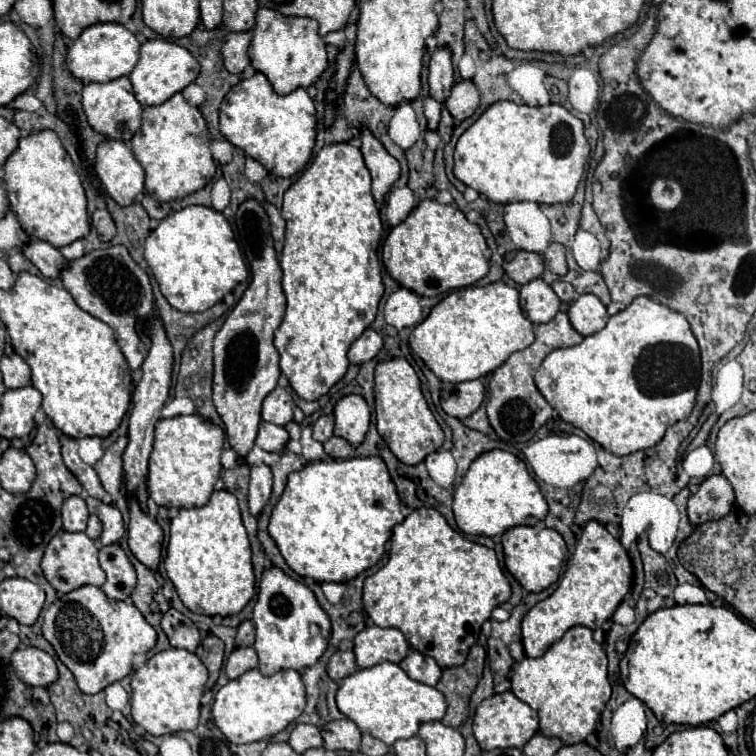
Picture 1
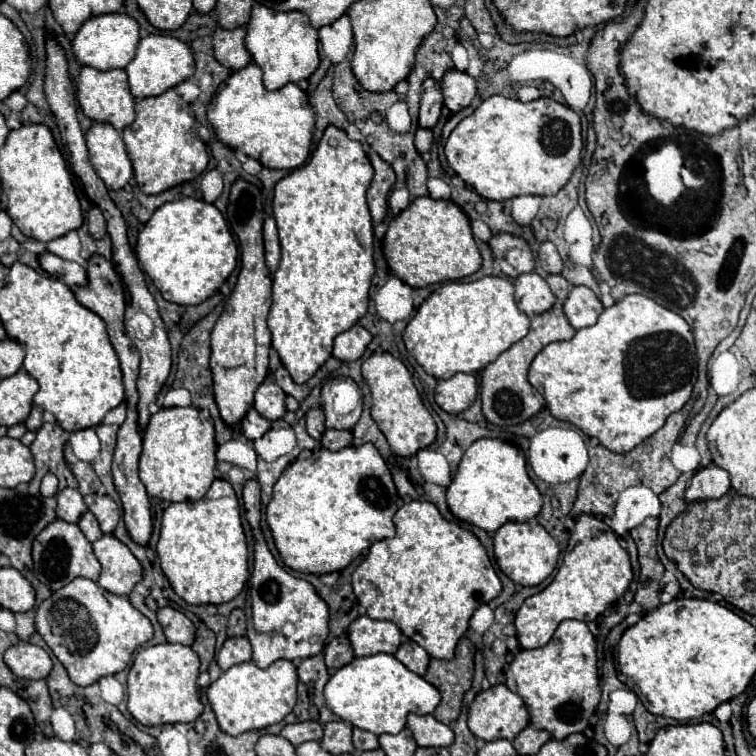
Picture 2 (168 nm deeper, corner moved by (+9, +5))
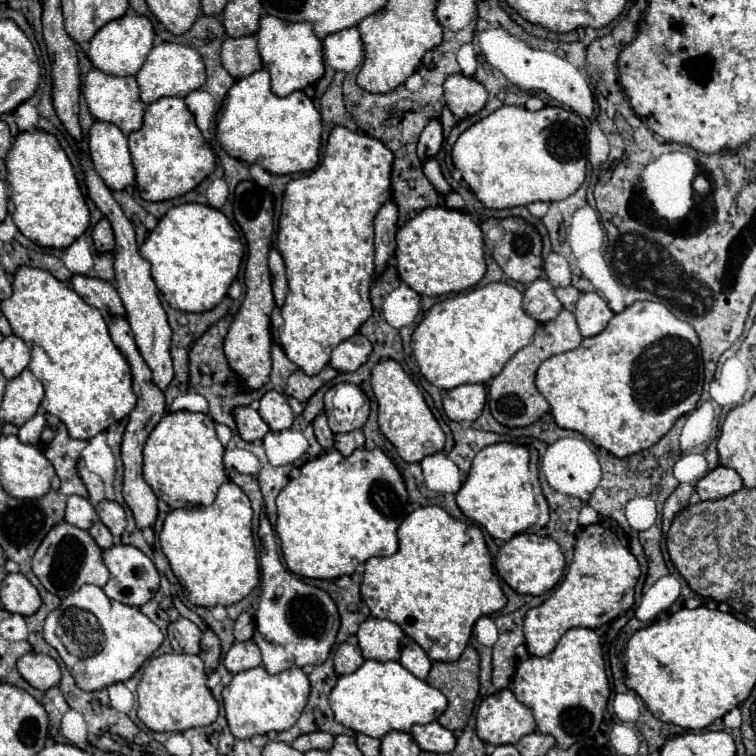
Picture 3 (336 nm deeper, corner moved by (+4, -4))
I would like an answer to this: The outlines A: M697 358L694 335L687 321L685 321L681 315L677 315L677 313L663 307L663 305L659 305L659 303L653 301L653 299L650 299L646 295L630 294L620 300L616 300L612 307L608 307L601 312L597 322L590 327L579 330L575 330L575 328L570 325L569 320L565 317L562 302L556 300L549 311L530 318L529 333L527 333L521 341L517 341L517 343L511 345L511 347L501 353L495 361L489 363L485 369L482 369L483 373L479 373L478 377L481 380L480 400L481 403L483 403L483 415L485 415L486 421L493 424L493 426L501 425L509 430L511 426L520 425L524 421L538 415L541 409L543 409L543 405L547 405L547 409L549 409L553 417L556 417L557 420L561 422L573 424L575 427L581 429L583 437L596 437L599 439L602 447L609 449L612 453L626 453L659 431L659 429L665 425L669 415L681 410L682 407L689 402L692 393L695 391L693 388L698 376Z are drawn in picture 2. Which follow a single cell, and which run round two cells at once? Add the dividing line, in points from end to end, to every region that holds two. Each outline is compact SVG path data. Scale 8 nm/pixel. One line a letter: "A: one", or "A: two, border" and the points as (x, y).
A: two, border (576, 330), (567, 340), (547, 344), (530, 362), (527, 380), (542, 397), (545, 404)

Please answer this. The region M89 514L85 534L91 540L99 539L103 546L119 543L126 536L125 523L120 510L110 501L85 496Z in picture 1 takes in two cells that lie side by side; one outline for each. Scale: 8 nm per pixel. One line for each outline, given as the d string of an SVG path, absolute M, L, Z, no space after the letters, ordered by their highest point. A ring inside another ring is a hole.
M85 496L90 515L96 515L100 518L103 525L102 534L99 537L103 546L119 543L122 537L126 536L125 523L120 510L113 506L110 501L99 500Z
M91 515L88 519L87 528L85 530L85 534L88 535L88 538L91 540L99 539L102 534L103 525L100 521L100 518L96 515Z

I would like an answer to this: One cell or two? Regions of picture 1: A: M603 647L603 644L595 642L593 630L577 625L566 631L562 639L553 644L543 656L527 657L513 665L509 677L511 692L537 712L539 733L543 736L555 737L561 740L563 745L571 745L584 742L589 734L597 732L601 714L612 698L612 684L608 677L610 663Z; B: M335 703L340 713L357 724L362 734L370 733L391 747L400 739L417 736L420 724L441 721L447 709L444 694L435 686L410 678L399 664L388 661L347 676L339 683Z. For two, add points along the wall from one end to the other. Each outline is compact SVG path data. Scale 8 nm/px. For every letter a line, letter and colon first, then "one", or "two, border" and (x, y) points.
A: one
B: one

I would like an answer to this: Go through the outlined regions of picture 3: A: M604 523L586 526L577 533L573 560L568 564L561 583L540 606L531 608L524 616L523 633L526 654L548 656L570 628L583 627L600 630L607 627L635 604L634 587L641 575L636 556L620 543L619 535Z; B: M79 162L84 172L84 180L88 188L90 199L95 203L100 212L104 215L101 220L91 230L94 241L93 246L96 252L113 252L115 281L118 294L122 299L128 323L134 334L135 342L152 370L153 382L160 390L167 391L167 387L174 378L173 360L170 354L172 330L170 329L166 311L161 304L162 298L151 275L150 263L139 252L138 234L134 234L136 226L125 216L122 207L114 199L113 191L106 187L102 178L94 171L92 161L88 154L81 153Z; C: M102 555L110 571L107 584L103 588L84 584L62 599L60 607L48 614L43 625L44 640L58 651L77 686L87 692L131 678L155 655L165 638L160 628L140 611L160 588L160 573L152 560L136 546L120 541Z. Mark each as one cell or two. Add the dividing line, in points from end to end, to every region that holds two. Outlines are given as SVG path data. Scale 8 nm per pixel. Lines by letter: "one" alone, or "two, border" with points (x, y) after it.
A: one
B: two, border (105, 216), (111, 226), (114, 237), (113, 251)
C: two, border (103, 588), (103, 591), (112, 599), (129, 605), (135, 605), (139, 609)

